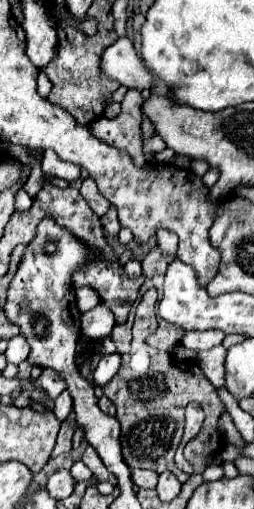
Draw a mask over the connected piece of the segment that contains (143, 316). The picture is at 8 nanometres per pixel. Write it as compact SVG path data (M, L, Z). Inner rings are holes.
M158 246L152 248L148 252L148 256L144 258L142 270L144 270L146 282L142 286L142 292L148 288L151 289L142 296L140 304L138 304L139 301L134 303L128 320L124 324L114 326L114 330L112 330L110 338L114 340L114 344L120 350L128 350L130 340L132 340L132 348L128 354L122 354L122 364L120 364L118 374L102 390L104 390L104 396L108 396L112 400L112 404L116 406L116 418L122 426L120 444L122 444L122 456L124 456L126 466L128 468L148 468L158 474L162 474L164 470L170 470L180 482L184 482L184 480L188 480L188 474L178 470L174 464L174 454L176 454L178 444L184 434L184 408L190 402L198 402L206 412L206 420L204 420L206 434L202 428L200 436L196 438L196 474L202 474L208 464L208 456L220 454L220 450L224 448L222 434L218 432L218 420L226 412L226 406L220 400L216 388L208 382L208 378L198 368L196 362L178 362L172 358L172 354L150 348L150 346L176 346L176 344L180 344L180 338L184 336L184 330L180 330L180 326L168 324L166 320L160 322L160 326L158 326L156 317L159 301L155 288L158 290L161 288L161 293L163 292L162 285L166 268L172 260L176 260L176 256L164 256ZM135 310L136 322L134 322ZM132 332L134 332L134 338L132 338ZM144 338L146 338L146 342L144 342Z

